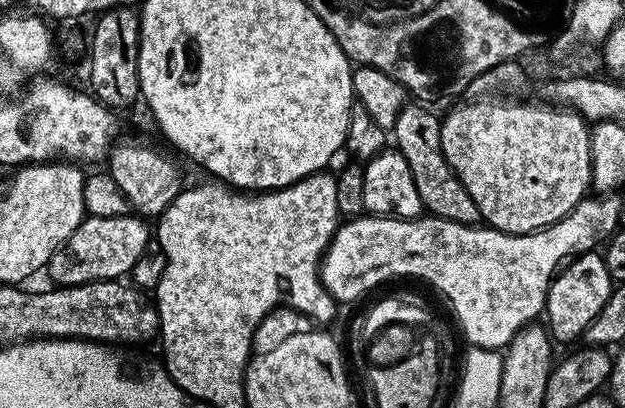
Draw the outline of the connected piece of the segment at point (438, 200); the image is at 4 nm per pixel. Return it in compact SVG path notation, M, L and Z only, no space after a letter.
M425 104L413 105L417 106L402 105L392 128L391 138L392 141L393 138L397 141L394 142L396 150L401 153L403 160L407 160L407 168L411 168L415 188L419 188L422 207L435 218L446 218L452 222L461 222L465 226L478 225L482 216L475 200L471 200L467 188L463 188L463 184L443 156L442 119L436 118Z

